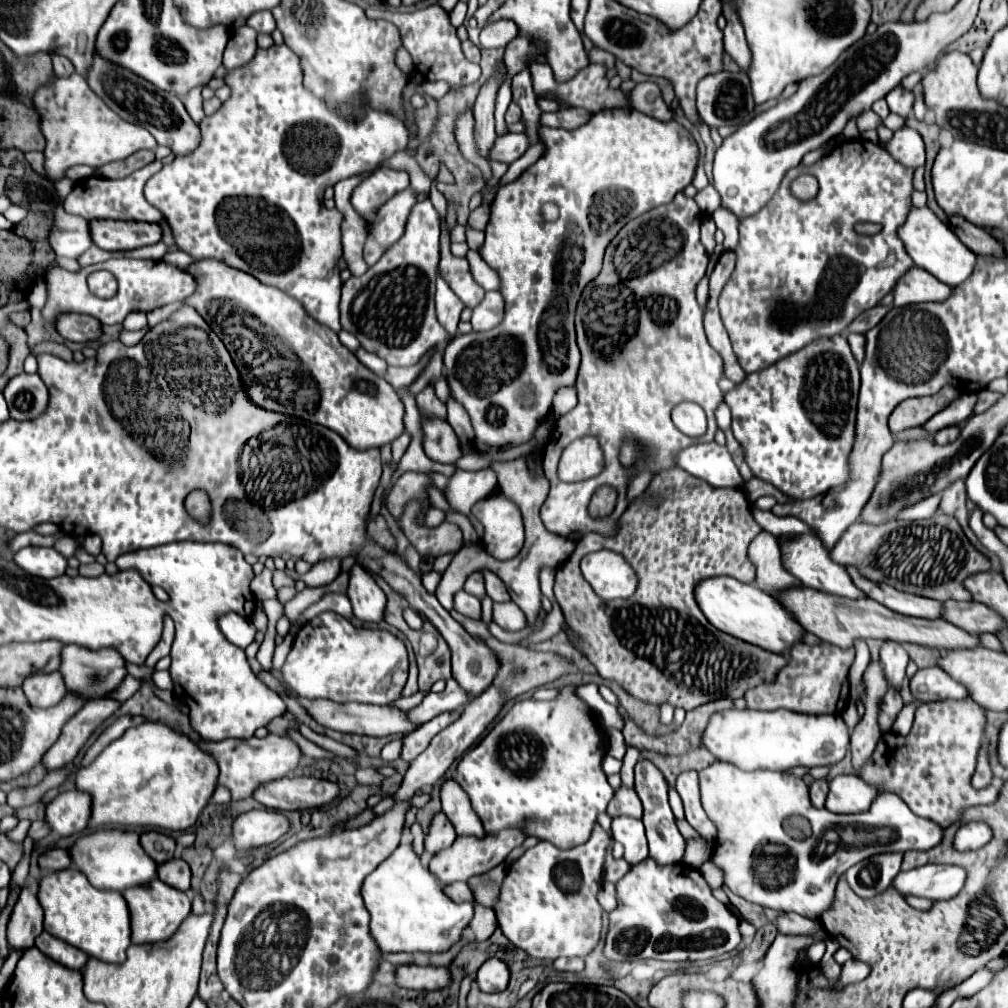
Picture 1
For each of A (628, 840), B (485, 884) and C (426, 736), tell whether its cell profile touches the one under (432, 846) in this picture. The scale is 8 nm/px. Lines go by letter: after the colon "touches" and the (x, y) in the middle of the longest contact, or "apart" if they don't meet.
A: apart
B: apart
C: apart

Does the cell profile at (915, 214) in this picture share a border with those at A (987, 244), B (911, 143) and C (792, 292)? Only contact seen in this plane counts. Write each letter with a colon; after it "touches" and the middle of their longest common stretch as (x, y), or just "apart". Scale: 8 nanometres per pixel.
A: touches (960, 240)
B: apart
C: touches (902, 240)

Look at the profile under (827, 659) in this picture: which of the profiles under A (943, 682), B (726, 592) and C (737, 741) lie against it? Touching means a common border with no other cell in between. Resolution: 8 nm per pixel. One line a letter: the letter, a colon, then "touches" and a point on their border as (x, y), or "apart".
A: apart
B: touches (790, 647)
C: touches (793, 711)

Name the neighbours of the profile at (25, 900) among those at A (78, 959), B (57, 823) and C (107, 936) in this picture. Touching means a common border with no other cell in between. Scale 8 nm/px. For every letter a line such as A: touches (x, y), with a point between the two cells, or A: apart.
A: touches (36, 937)
B: apart
C: touches (40, 905)

